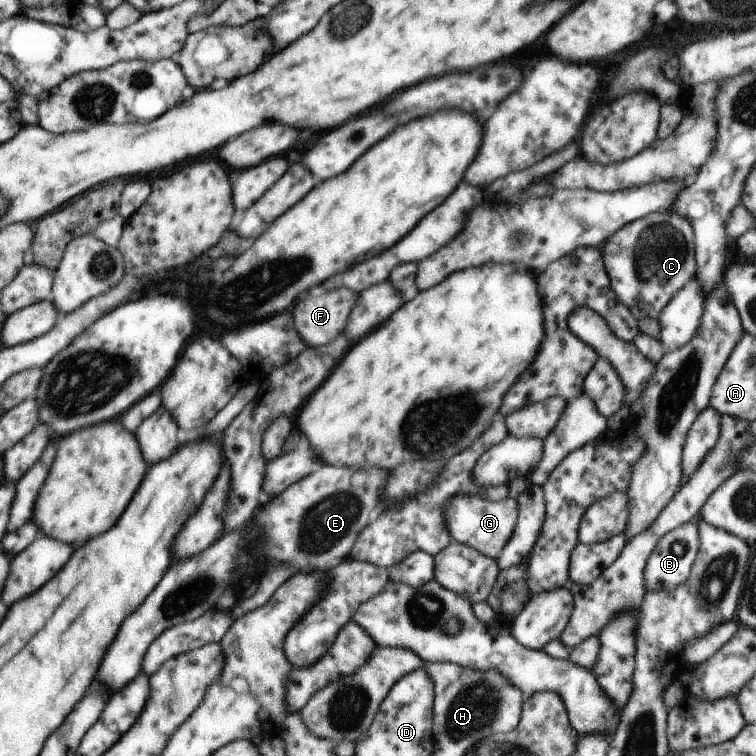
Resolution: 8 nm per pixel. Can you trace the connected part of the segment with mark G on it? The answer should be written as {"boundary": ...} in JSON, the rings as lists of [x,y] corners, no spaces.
{"boundary":[[[454,495],[446,507],[443,517],[447,529],[454,541],[475,548],[479,553],[496,559],[499,552],[513,535],[518,518],[518,503],[516,499],[506,497],[501,501],[491,501],[476,495]]]}

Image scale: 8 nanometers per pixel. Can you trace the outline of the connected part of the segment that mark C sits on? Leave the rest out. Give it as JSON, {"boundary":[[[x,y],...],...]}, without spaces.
{"boundary":[[[662,211],[658,214],[650,214],[652,218],[636,219],[632,224],[624,226],[616,234],[612,234],[604,244],[602,244],[602,258],[608,278],[610,279],[611,289],[616,298],[627,310],[633,312],[634,318],[654,317],[659,318],[663,308],[669,300],[695,276],[697,271],[695,261],[695,234],[690,221],[672,211]]]}

